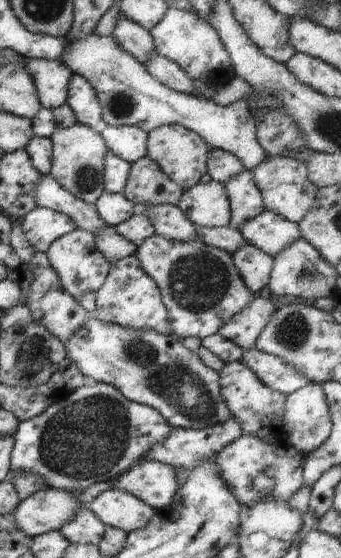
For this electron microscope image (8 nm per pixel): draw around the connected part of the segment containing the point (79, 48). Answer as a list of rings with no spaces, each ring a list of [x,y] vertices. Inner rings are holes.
[[[92,32],[82,36],[82,38],[78,38],[78,42],[68,42],[66,38],[64,38],[64,42],[66,42],[66,50],[62,54],[62,62],[70,68],[73,74],[76,73],[87,82],[90,82],[90,85],[96,90],[96,96],[98,96],[100,106],[102,106],[102,120],[104,120],[105,124],[109,126],[132,125],[142,128],[146,133],[163,125],[178,124],[178,126],[184,126],[184,128],[188,128],[188,130],[192,130],[192,132],[202,136],[202,140],[208,143],[211,148],[234,154],[248,171],[258,168],[264,160],[268,160],[268,154],[258,144],[256,120],[251,118],[250,108],[248,108],[244,98],[237,99],[236,102],[229,106],[218,106],[212,101],[204,100],[194,95],[175,92],[150,76],[144,65],[135,60],[126,50],[122,50],[112,36],[96,36]]]

